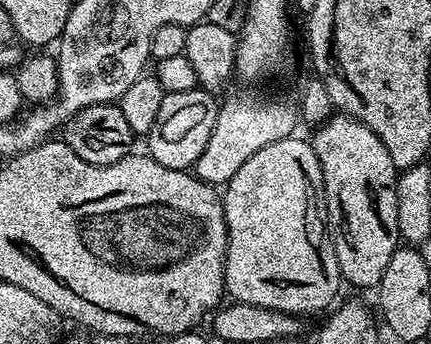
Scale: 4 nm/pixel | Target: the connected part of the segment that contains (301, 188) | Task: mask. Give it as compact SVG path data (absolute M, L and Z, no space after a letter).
M291 135L280 139L276 143L268 143L268 147L260 147L236 175L226 182L224 192L221 194L224 207L224 219L228 227L228 247L226 248L226 292L234 301L252 303L256 307L268 307L276 311L284 311L291 315L303 315L302 313L318 313L321 309L331 308L330 300L338 293L338 288L343 288L342 272L336 259L334 250L334 238L326 216L326 188L322 182L322 165L316 159L316 151L309 140L306 141L299 135Z

